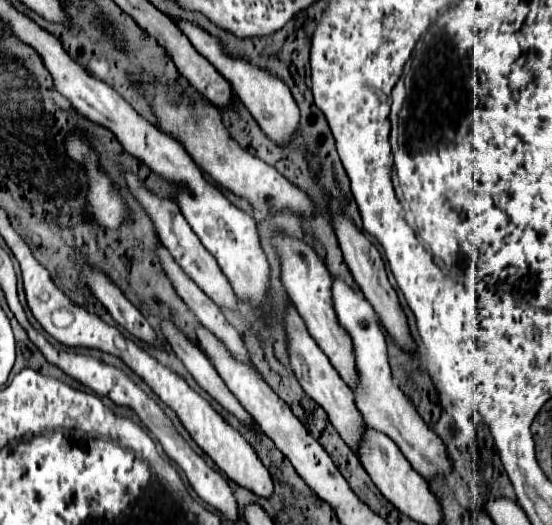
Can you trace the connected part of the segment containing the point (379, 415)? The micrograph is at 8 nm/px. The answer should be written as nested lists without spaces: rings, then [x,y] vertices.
[[[332,275],[332,303],[334,303],[334,311],[336,311],[340,327],[352,339],[352,351],[354,351],[356,375],[358,375],[358,383],[352,389],[352,393],[364,423],[386,433],[400,447],[404,457],[422,477],[430,479],[438,473],[446,473],[450,469],[450,461],[442,441],[426,427],[420,415],[416,415],[416,409],[412,407],[412,403],[408,403],[406,395],[392,381],[388,351],[386,351],[386,337],[384,337],[376,311],[372,311],[372,305],[366,301],[366,297],[360,291],[354,291],[344,279],[336,275]]]

